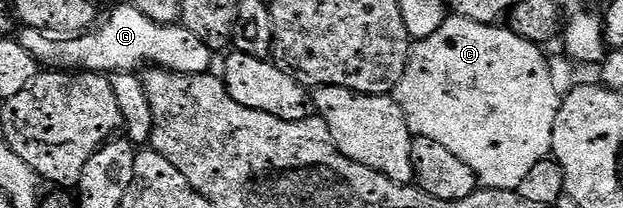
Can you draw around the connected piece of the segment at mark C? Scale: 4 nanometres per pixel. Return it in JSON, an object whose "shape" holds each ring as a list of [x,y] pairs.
{"shape":[[[450,16],[442,24],[442,28],[438,28],[438,32],[434,32],[434,36],[421,38],[413,45],[412,55],[408,57],[406,64],[406,72],[402,76],[402,80],[398,80],[396,85],[394,97],[398,108],[402,108],[402,112],[406,116],[408,131],[417,138],[434,140],[437,144],[442,144],[442,148],[454,152],[454,156],[458,156],[458,160],[462,160],[462,164],[466,164],[466,168],[470,168],[476,173],[476,181],[481,187],[490,190],[517,191],[522,180],[529,175],[530,168],[533,168],[534,164],[538,164],[539,161],[547,159],[552,153],[554,116],[558,116],[562,95],[554,90],[548,58],[542,51],[544,50],[539,45],[523,39],[522,36],[516,35],[515,32],[503,25],[475,22],[469,18]]]}

